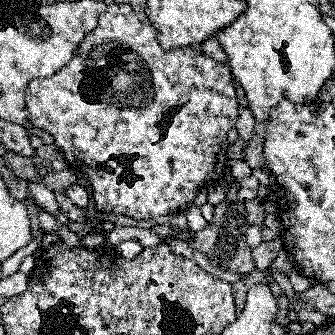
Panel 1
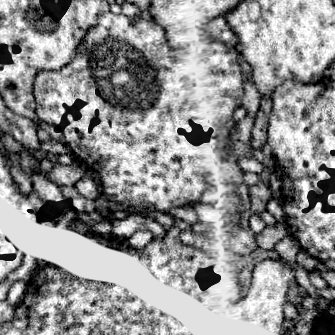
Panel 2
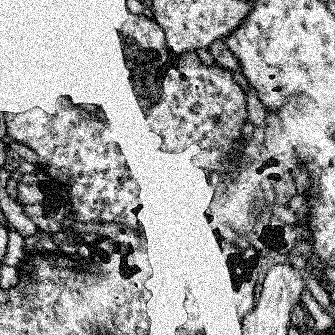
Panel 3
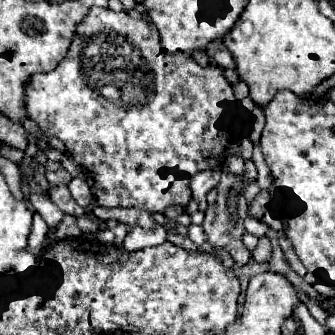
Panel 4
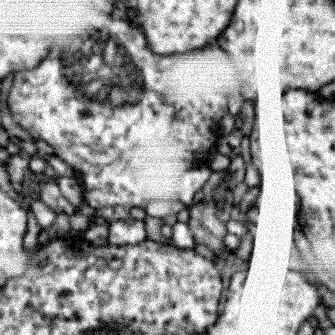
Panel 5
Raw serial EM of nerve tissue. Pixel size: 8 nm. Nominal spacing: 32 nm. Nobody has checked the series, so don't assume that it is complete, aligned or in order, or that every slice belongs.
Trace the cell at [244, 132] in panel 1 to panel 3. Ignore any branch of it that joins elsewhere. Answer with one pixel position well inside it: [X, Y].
[258, 110]

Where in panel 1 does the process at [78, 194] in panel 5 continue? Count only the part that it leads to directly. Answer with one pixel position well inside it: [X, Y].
[78, 194]

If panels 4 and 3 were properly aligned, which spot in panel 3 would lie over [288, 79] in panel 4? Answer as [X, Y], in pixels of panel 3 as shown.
[301, 79]

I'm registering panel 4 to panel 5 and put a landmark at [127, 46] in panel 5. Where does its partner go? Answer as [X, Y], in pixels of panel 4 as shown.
[142, 47]

